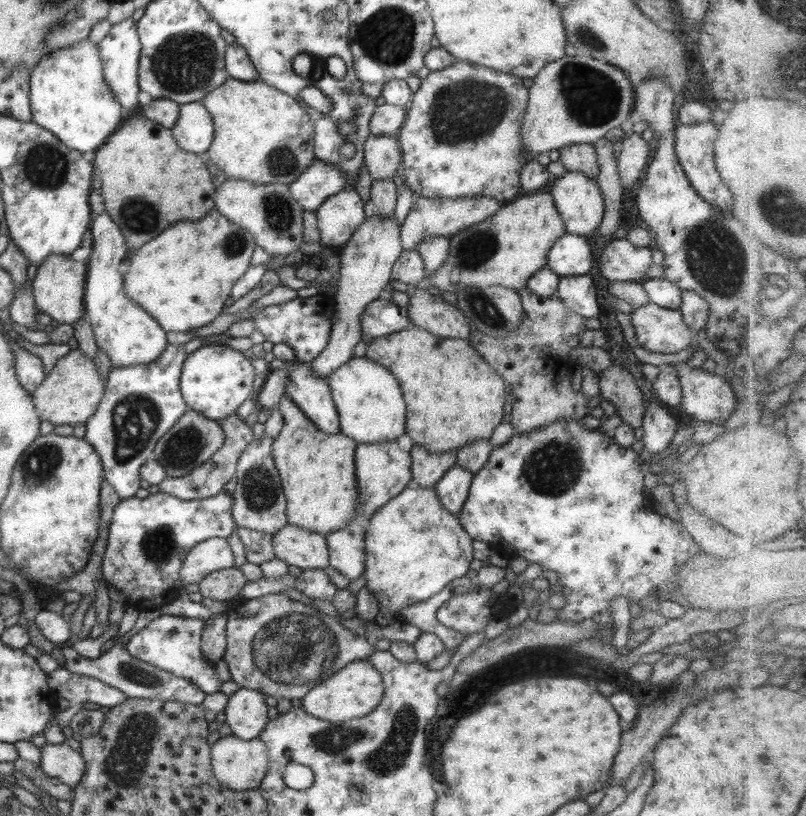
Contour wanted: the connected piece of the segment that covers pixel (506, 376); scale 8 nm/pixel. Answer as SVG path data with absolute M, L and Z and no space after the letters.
M528 287L521 288L517 291L523 304L523 317L520 326L512 330L510 334L504 336L502 340L496 340L492 336L482 334L480 330L470 332L468 342L484 360L488 361L494 368L494 371L506 381L508 390L512 390L512 400L509 401L512 420L510 423L517 434L534 432L548 426L550 422L556 420L581 420L588 413L588 396L580 390L576 392L570 385L570 375L575 374L577 362L570 361L569 352L575 347L580 346L579 336L586 330L586 318L572 312L557 295L550 298L542 298L534 294Z

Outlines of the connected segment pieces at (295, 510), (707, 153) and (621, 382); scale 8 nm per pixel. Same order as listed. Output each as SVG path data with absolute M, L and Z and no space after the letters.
M286 394L281 398L278 409L282 412L283 427L273 439L272 458L286 496L289 524L324 537L346 528L360 506L354 466L357 442L341 432L322 432Z
M680 122L676 126L674 148L678 163L683 169L686 179L694 187L694 190L706 202L720 208L720 210L732 210L734 194L722 181L715 166L714 142L718 139L719 128L714 122L703 123L702 125L684 125Z
M611 364L598 374L600 394L616 406L616 415L633 429L642 426L646 412L646 396L637 386L634 376L626 368Z

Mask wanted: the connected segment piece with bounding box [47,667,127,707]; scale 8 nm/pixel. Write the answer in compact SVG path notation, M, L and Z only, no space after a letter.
M58 667L47 673L48 685L54 689L58 697L66 698L71 704L92 702L100 706L114 707L126 702L126 694L105 682L74 674L64 667Z

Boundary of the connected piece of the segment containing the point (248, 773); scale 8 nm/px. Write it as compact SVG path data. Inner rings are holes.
M230 734L218 739L211 744L211 764L214 776L218 778L218 782L228 786L228 790L256 790L269 769L268 749L266 744L260 738L254 740L242 740L236 738L234 734Z

